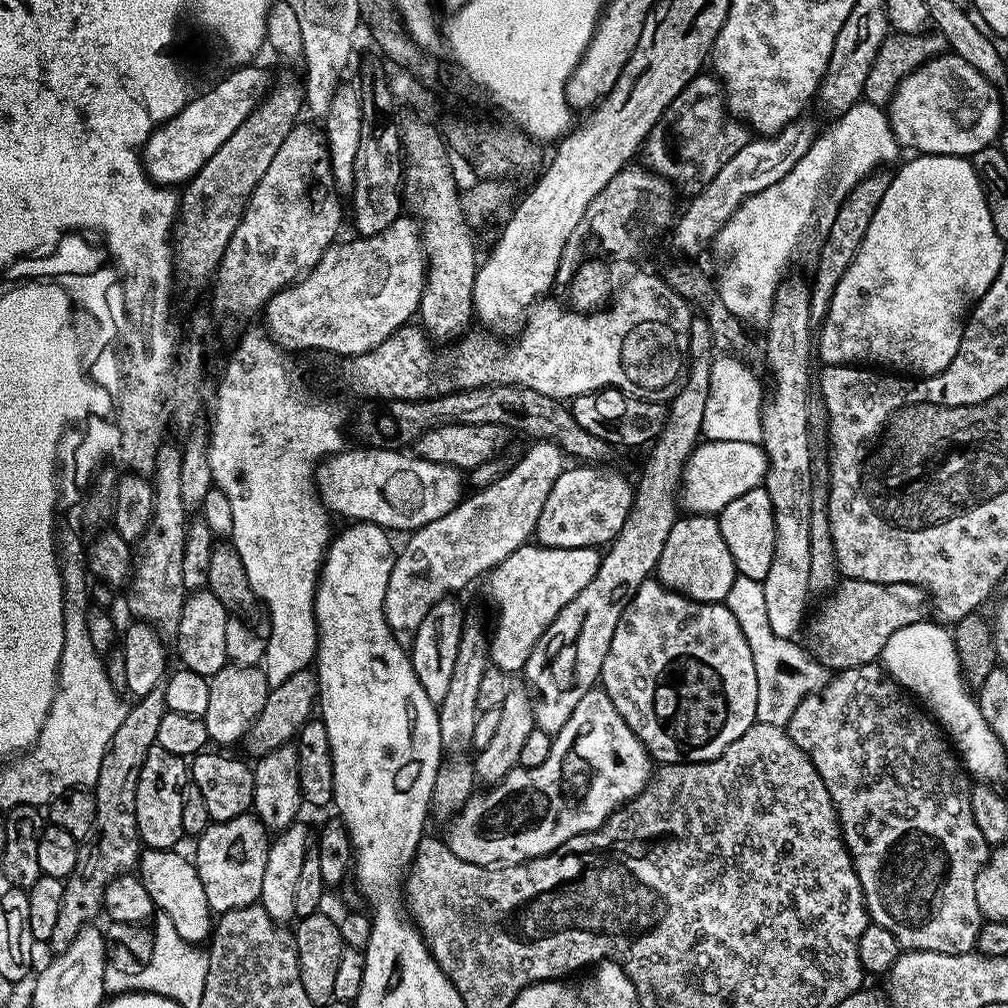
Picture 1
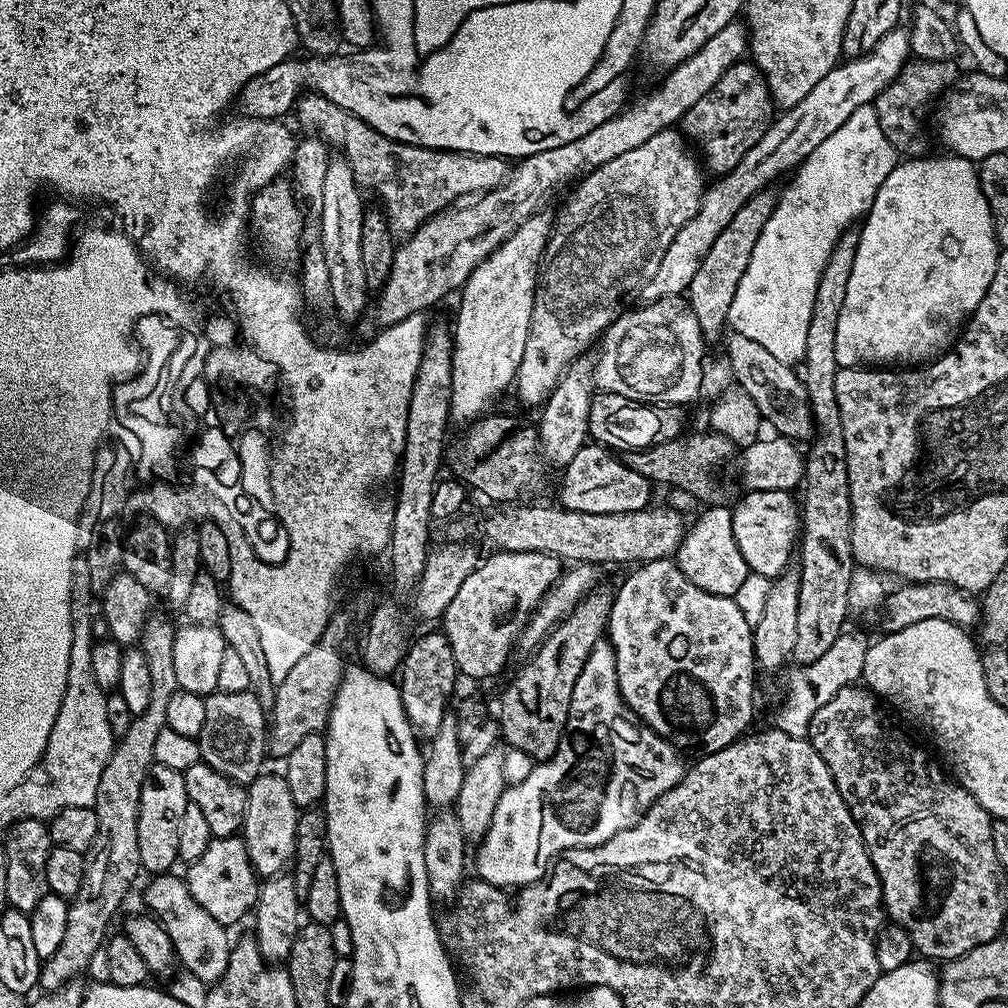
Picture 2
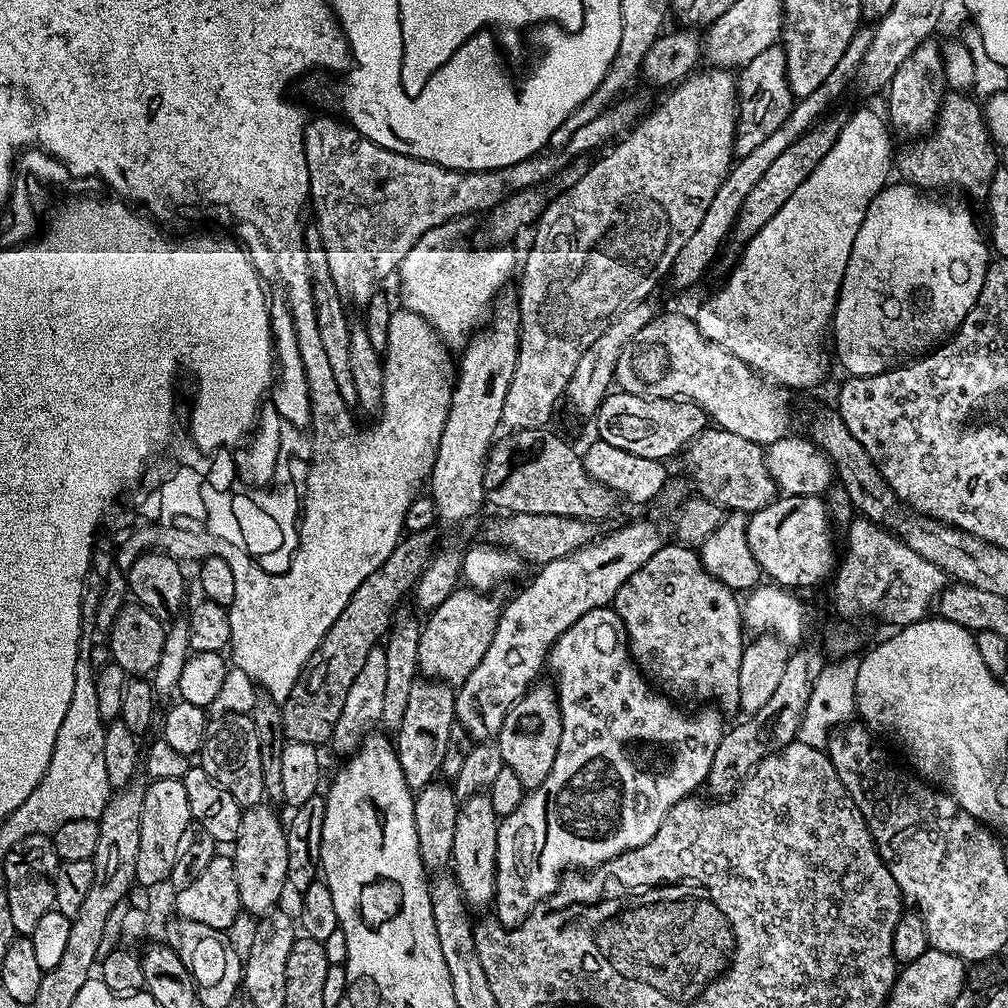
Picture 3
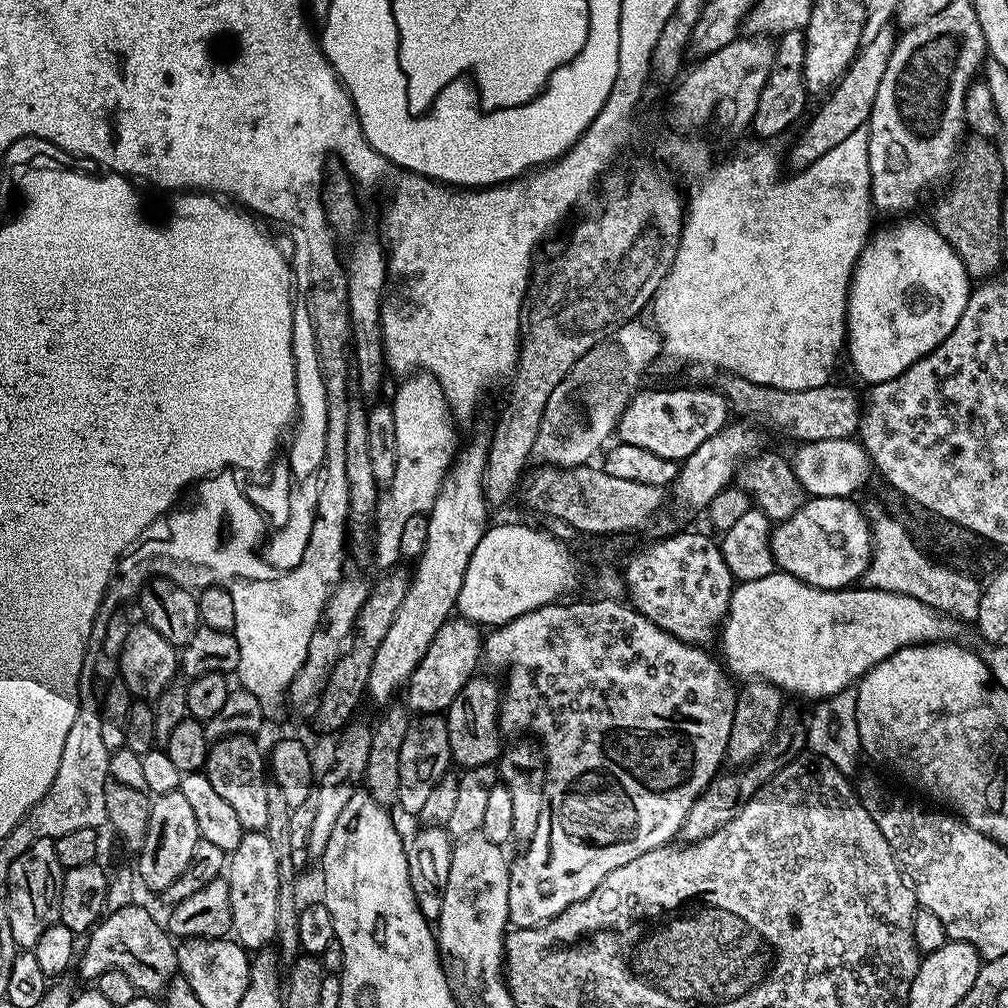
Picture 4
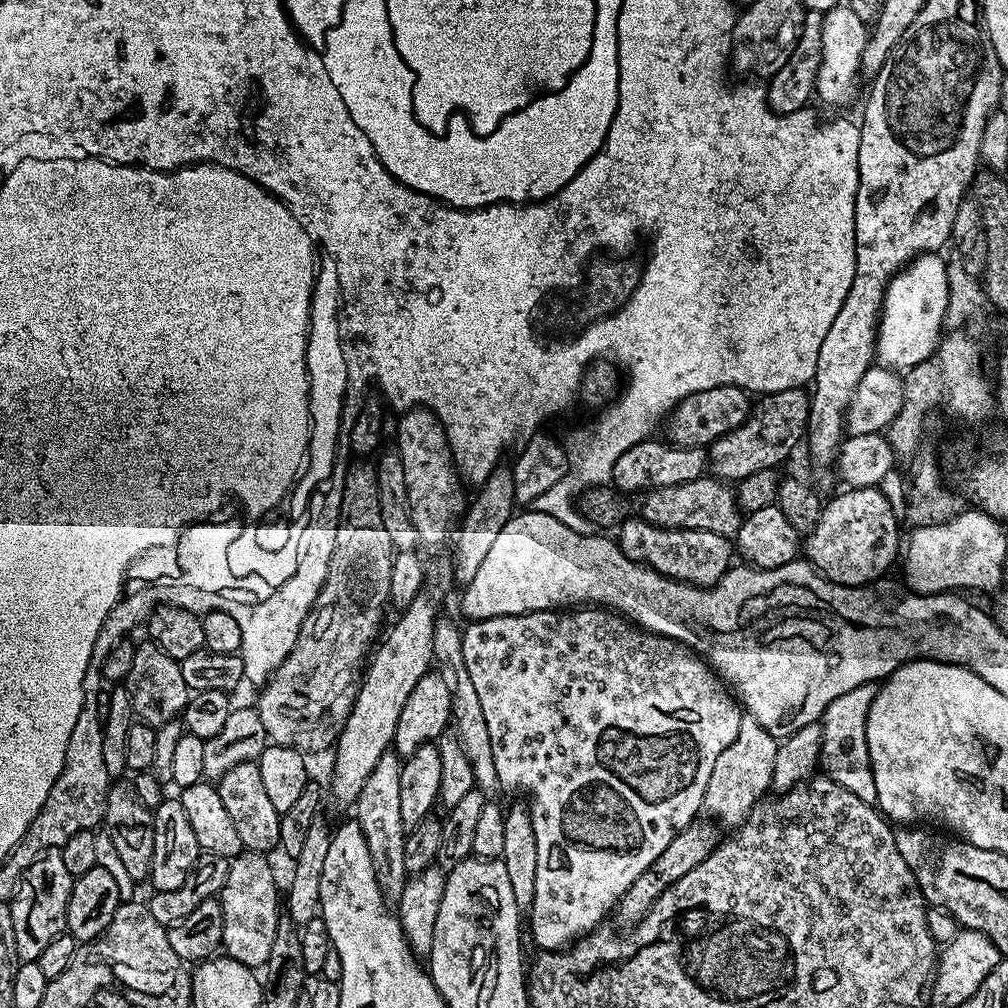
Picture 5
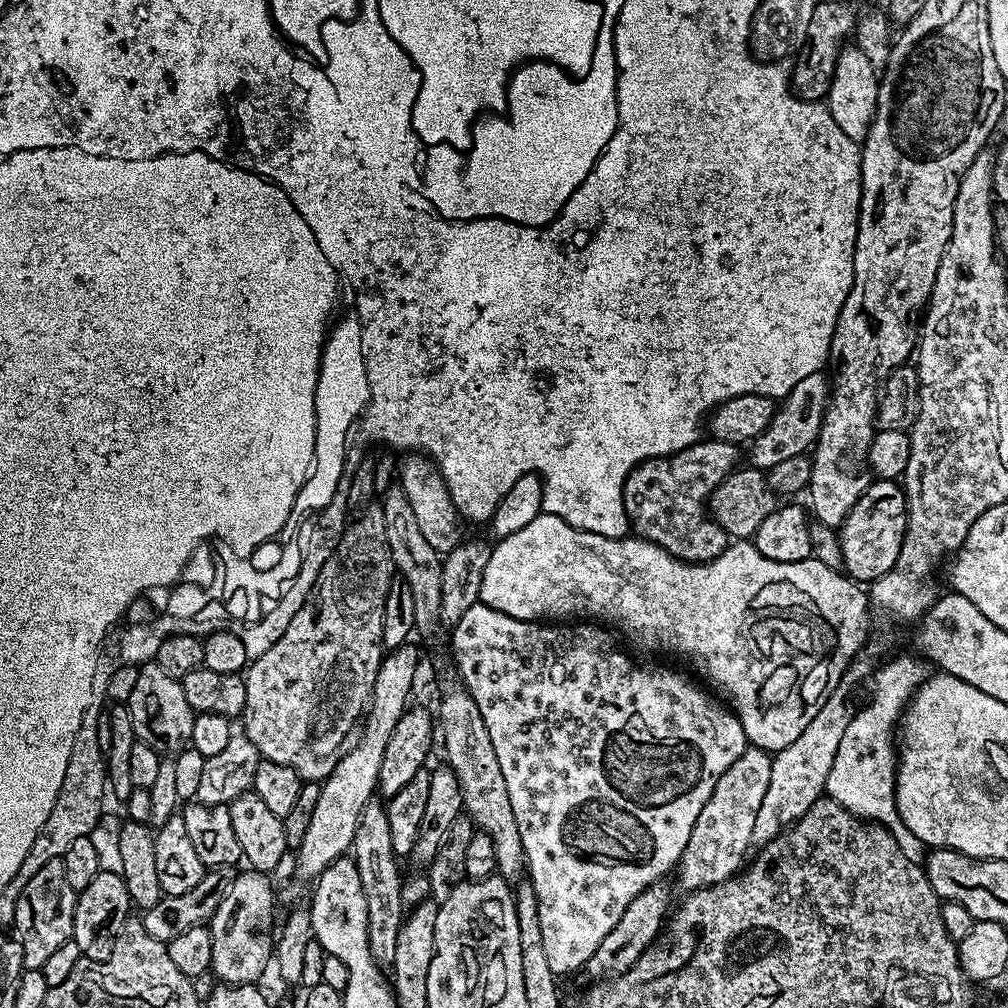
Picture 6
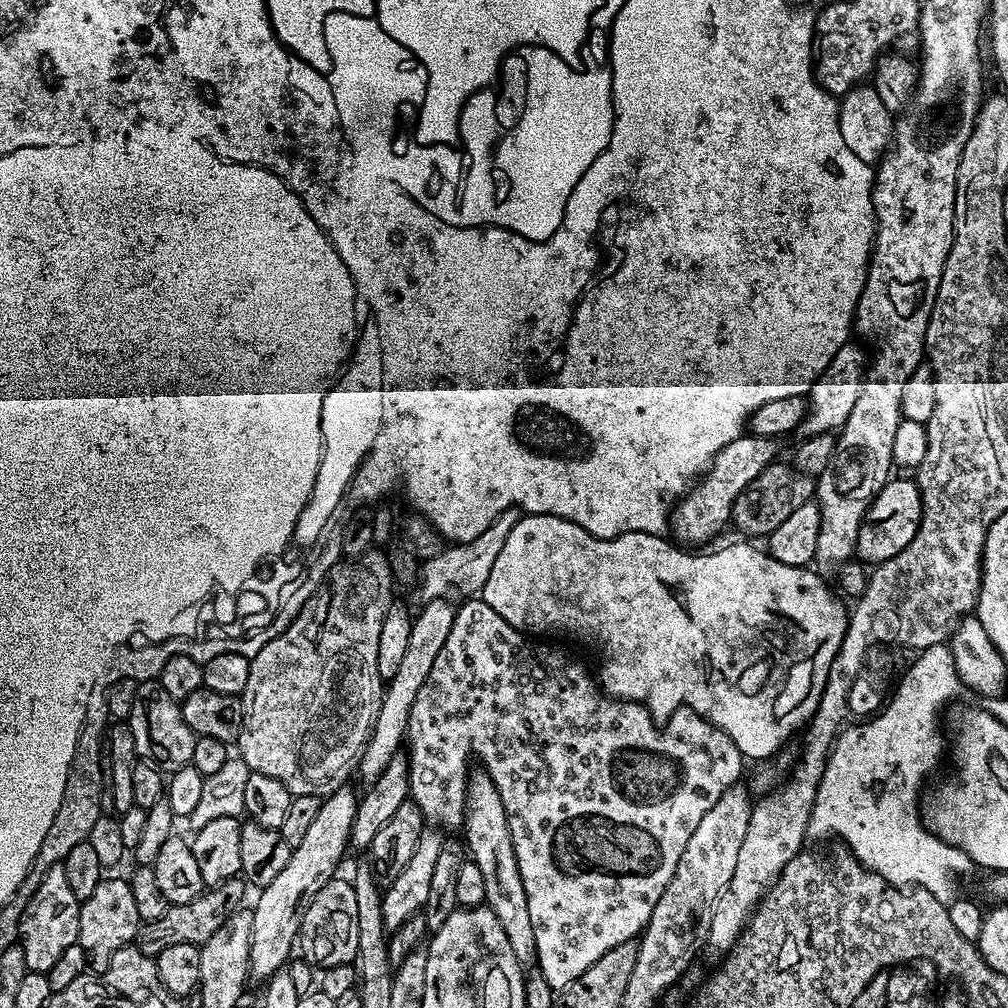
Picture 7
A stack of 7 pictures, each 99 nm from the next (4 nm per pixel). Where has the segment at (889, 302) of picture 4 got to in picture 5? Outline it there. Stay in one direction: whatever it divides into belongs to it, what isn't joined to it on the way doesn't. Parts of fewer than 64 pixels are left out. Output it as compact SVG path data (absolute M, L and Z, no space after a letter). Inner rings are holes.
M940 254L917 256L888 284L880 324L876 327L875 363L881 368L907 370L928 360L936 351L946 328L948 264Z

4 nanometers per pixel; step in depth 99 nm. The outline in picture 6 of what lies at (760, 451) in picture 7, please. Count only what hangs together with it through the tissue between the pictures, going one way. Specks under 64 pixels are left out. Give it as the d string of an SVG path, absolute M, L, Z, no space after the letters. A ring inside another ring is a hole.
M701 438L686 450L672 456L659 456L644 460L626 478L624 483L624 505L631 531L641 540L648 540L664 548L674 558L685 560L687 564L706 564L718 558L728 547L730 538L706 511L706 501L714 489L731 473L736 471L737 445L711 438Z

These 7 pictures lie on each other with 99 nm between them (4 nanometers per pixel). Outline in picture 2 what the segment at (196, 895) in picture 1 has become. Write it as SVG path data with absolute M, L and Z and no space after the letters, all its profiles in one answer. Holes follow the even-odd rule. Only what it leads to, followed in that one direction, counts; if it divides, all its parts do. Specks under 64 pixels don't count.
M156 874L151 877L148 889L144 892L144 900L148 903L147 911L155 916L170 934L170 942L174 942L174 950L179 963L200 981L209 986L216 983L226 974L226 966L230 962L233 941L228 940L229 929L225 925L214 922L202 906L190 894L187 879L176 877L176 874Z

